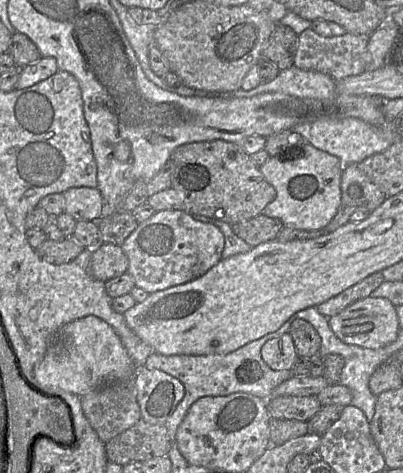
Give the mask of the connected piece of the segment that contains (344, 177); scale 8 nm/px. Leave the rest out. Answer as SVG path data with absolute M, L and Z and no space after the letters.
M359 164L344 165L341 175L341 203L332 221L325 227L331 233L350 222L351 215L359 208L375 210L385 200L384 192L366 175Z

